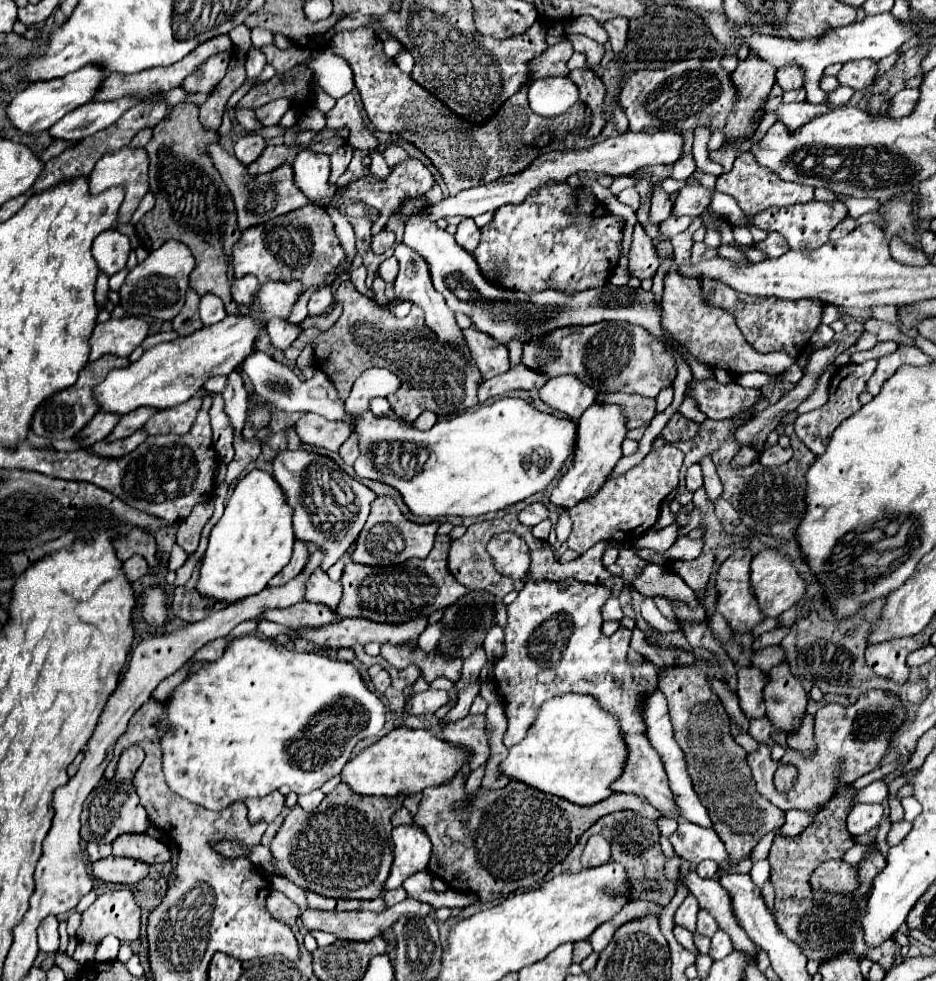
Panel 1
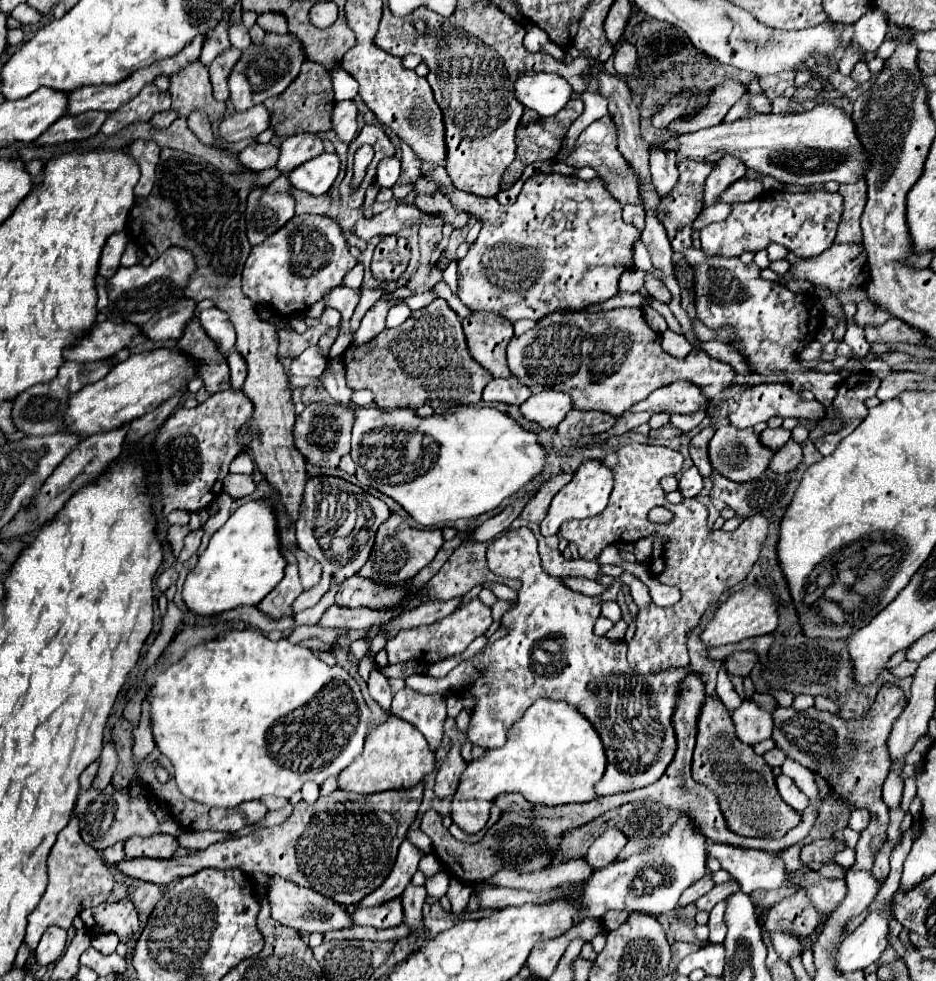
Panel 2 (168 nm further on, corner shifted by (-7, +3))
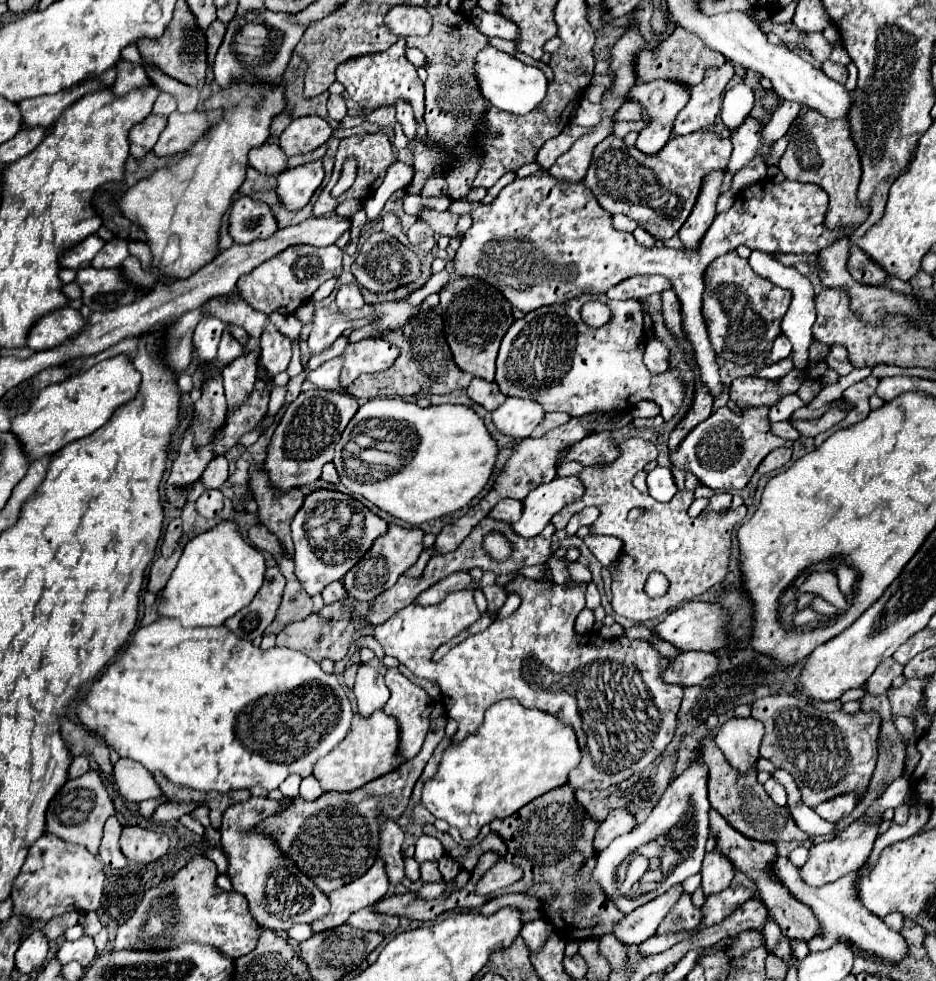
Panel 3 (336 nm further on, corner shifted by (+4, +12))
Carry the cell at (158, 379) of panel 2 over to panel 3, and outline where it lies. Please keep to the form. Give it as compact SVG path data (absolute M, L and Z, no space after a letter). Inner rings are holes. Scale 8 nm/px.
M128 354L102 360L86 372L78 372L60 384L52 384L40 392L30 406L30 412L20 414L12 420L12 434L22 442L30 462L44 454L54 454L66 444L90 436L94 430L104 426L116 408L130 402L138 394L140 372L134 368Z

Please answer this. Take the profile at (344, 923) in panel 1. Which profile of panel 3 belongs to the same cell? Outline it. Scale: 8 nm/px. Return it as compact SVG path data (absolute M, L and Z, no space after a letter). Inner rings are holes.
M250 798L248 802L234 804L224 812L220 834L222 850L230 858L228 874L232 878L234 890L248 898L250 912L258 924L280 932L290 930L294 924L312 924L314 920L326 916L326 912L330 910L330 900L320 894L320 890L304 872L300 872L286 856L282 856L282 852L278 852L268 836L252 832L256 824L276 812L278 802L270 798Z

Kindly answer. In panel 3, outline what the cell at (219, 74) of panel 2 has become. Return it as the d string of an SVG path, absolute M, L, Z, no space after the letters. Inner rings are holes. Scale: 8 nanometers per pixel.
M216 20L214 24L210 24L210 28L208 28L208 32L206 32L208 66L214 64L214 56L216 56L216 50L220 48L220 44L222 44L222 40L224 40L224 34L226 34L226 26L224 26L220 20Z

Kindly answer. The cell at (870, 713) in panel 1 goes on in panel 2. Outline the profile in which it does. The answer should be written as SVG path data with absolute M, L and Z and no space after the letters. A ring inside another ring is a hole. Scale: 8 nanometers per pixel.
M779 775L779 777L777 777L777 789L779 789L781 799L783 799L787 805L791 805L797 813L803 813L803 811L805 811L805 795L797 789L797 785L795 785L789 777Z

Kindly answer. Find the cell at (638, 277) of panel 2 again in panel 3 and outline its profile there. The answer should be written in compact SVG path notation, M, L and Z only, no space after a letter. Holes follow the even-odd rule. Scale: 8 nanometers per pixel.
M632 276L624 284L616 284L606 292L608 298L614 300L628 300L628 298L646 298L650 294L662 292L670 288L670 282L666 282L664 276Z

